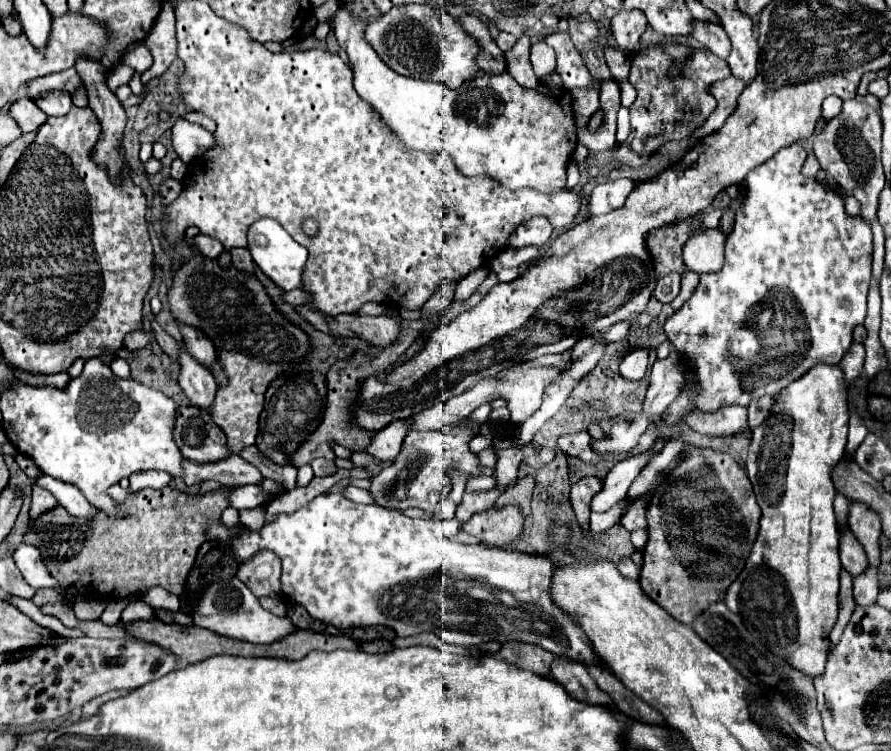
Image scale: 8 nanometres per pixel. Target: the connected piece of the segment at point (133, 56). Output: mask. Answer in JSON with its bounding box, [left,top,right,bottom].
[123,42,153,74]

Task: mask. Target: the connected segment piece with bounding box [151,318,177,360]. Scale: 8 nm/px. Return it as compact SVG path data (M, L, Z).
M155 318L151 320L151 328L153 328L153 332L155 332L155 340L157 340L157 344L161 346L161 350L163 350L165 354L169 354L171 358L177 360L177 340L171 338L171 336L157 324Z

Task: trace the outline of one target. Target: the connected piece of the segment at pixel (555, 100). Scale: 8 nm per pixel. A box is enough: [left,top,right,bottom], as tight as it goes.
[335,6,577,194]

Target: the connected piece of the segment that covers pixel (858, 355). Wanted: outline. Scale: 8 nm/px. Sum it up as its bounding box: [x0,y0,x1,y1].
[839,344,865,382]

